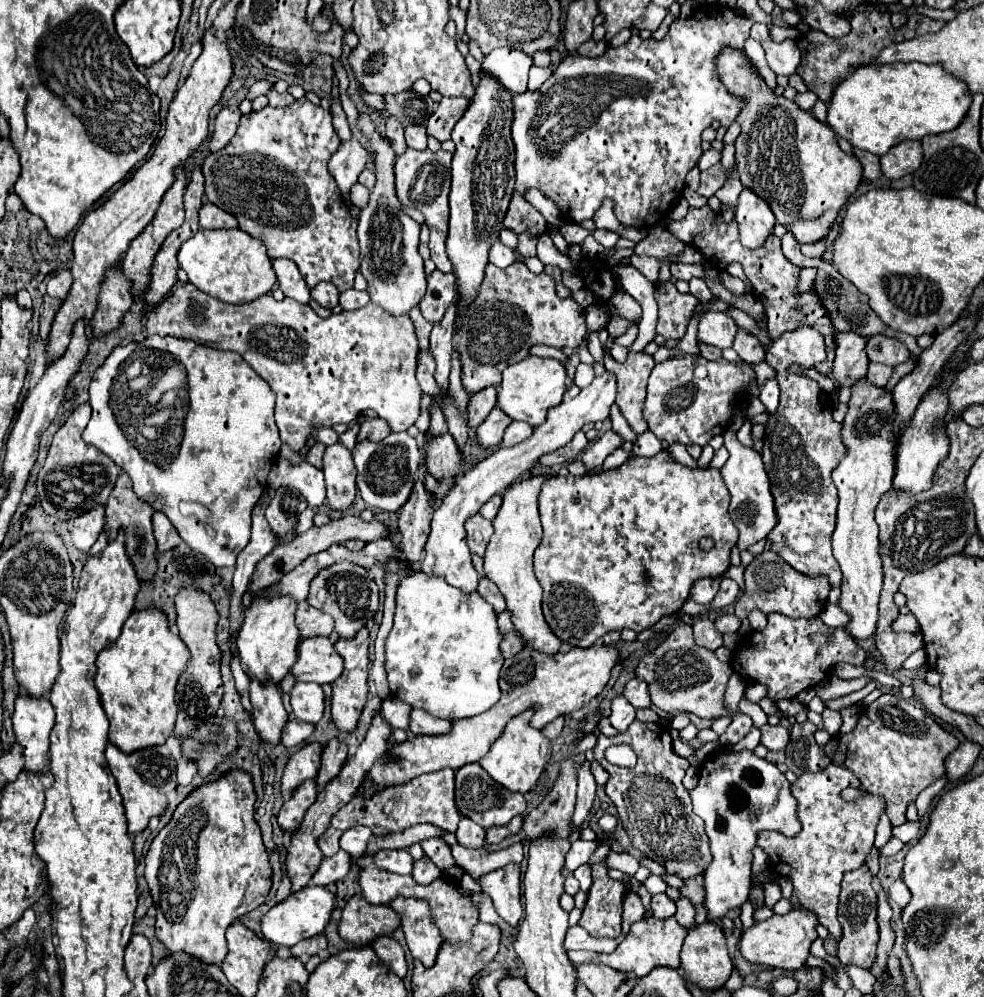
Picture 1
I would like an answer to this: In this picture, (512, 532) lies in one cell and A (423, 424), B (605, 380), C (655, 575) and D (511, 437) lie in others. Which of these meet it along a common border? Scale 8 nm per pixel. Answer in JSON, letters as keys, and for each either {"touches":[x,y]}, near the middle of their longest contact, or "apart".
{"A":"apart","B":{"touches":[512,484]},"C":{"touches":[533,566]},"D":"apart"}

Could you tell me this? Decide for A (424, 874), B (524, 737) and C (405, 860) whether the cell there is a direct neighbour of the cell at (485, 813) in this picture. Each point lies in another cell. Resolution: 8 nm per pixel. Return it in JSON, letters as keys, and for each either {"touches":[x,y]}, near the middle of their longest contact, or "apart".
{"A":"apart","B":{"touches":[497,781]},"C":"apart"}

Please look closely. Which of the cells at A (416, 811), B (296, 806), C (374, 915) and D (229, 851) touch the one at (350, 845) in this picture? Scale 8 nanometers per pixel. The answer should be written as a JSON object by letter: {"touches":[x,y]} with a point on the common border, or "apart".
{"A":{"touches":[361,825]},"B":"apart","C":"apart","D":"apart"}

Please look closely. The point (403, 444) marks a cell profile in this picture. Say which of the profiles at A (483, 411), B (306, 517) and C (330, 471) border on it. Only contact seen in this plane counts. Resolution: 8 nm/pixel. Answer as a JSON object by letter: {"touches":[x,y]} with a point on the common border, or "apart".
{"A":"apart","B":"apart","C":{"touches":[355,471]}}

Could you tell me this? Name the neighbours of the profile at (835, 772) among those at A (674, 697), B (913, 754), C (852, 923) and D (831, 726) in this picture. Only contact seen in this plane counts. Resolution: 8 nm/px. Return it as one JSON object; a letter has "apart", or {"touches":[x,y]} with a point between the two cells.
{"A":"apart","B":{"touches":[850,771]},"C":{"touches":[838,900]},"D":"apart"}

